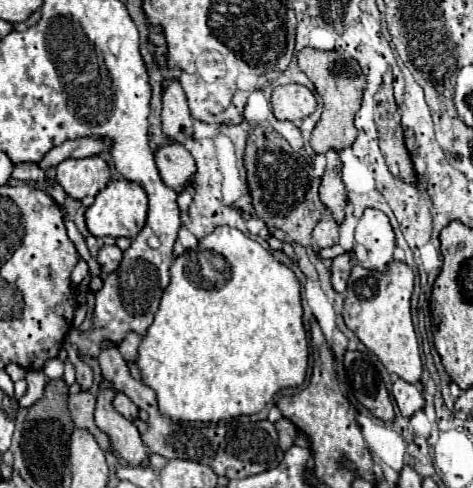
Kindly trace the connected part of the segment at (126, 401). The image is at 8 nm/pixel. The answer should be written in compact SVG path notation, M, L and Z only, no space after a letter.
M114 392L112 406L114 406L116 412L120 412L128 420L134 420L138 416L138 406L126 394L122 394L122 392Z

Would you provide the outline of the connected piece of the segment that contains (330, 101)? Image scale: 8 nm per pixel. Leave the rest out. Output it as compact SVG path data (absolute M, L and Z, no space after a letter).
M306 46L298 52L298 66L314 82L316 92L322 96L322 102L324 102L324 110L322 110L322 116L318 120L318 126L314 126L314 130L312 130L310 146L318 154L328 152L330 148L344 150L346 146L350 146L356 140L354 116L360 110L362 92L364 92L364 86L366 86L366 80L364 80L364 74L362 74L358 62L356 60L346 60L334 50L332 52L322 52L322 50Z

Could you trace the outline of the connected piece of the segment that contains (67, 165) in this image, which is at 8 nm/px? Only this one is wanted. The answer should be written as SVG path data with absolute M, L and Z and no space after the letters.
M100 156L66 160L56 166L56 180L70 198L82 200L86 196L96 196L108 184L110 170Z

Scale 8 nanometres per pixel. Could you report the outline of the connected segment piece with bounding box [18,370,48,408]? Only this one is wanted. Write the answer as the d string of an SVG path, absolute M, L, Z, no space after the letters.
M40 370L40 372L28 372L28 374L26 374L26 382L28 382L28 390L26 390L26 394L20 398L20 402L18 402L20 408L28 408L28 406L32 406L34 402L38 402L38 400L42 398L44 386L46 386L46 382L48 382L48 376L46 376L42 370Z

